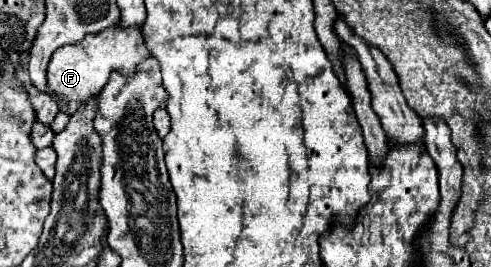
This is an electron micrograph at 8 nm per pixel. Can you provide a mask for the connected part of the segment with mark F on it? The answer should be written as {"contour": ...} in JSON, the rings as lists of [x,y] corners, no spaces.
{"contour":[[[109,26],[101,34],[87,34],[83,42],[59,48],[47,66],[47,88],[53,92],[53,100],[67,114],[73,114],[83,100],[99,94],[107,84],[112,71],[133,74],[137,62],[149,56],[149,48],[141,38],[141,28],[123,30],[121,26]]]}

